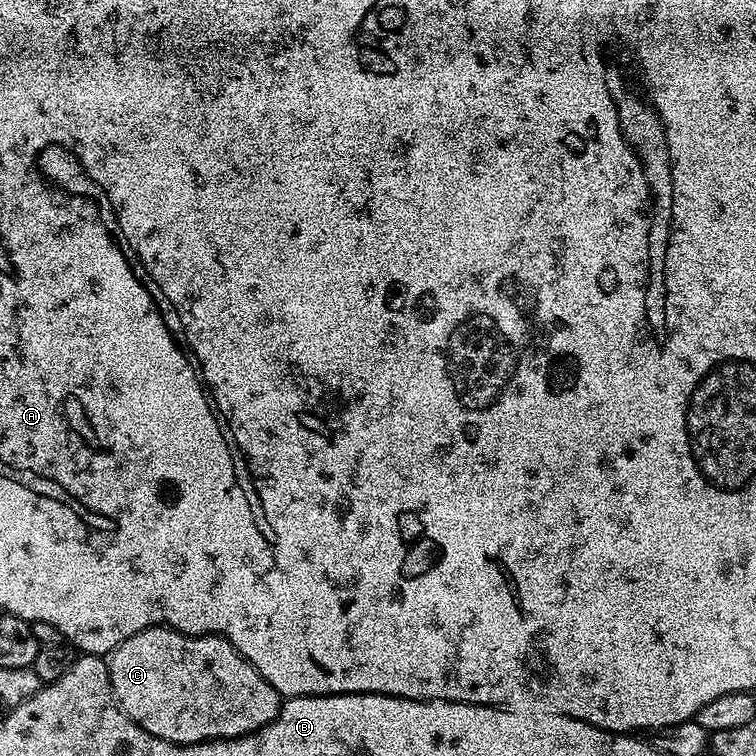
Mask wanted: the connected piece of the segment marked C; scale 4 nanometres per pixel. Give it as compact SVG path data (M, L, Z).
M163 626L147 628L138 634L134 634L134 638L126 638L126 642L122 642L111 652L107 657L107 661L112 696L115 698L117 706L135 724L142 726L142 730L146 730L146 734L154 734L154 738L162 738L166 742L174 742L175 744L204 744L207 740L232 740L236 736L245 736L262 726L266 726L280 713L282 703L280 692L274 690L274 686L270 686L270 682L266 682L266 678L262 678L260 671L229 640L225 640L223 636L188 636L185 632L176 632L172 628Z

